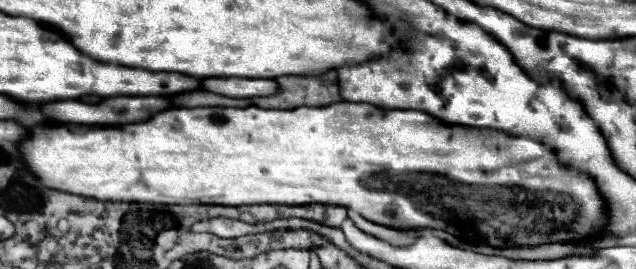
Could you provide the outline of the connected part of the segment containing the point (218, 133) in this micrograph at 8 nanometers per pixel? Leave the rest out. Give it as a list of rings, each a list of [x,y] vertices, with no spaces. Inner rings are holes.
[[[334,102],[330,106],[322,106],[322,108],[308,108],[308,106],[300,106],[294,110],[264,110],[258,106],[248,106],[248,108],[170,108],[170,112],[158,112],[158,116],[152,116],[150,120],[142,122],[142,124],[126,124],[126,126],[78,126],[76,132],[68,130],[64,124],[50,124],[50,126],[42,126],[42,128],[34,128],[28,140],[22,140],[22,152],[26,152],[26,164],[30,164],[30,168],[34,168],[34,174],[46,184],[46,188],[60,188],[62,192],[74,192],[78,196],[86,196],[86,198],[96,198],[96,200],[136,200],[136,202],[148,202],[148,204],[224,204],[224,206],[242,206],[242,204],[286,204],[286,206],[304,206],[304,204],[330,204],[330,206],[344,206],[344,208],[352,208],[356,210],[362,218],[374,222],[374,224],[382,224],[388,228],[402,228],[402,230],[420,230],[420,228],[434,228],[434,230],[444,230],[448,234],[460,236],[464,240],[470,242],[478,242],[478,244],[488,244],[494,248],[522,248],[522,246],[540,246],[540,244],[566,244],[572,242],[572,236],[582,236],[582,240],[586,238],[596,238],[602,232],[601,228],[608,220],[608,215],[605,207],[605,202],[602,199],[602,204],[596,205],[594,198],[592,198],[592,184],[588,184],[588,180],[592,180],[596,184],[596,180],[590,174],[584,172],[576,172],[574,168],[566,168],[562,156],[558,152],[554,152],[554,148],[550,148],[544,142],[538,140],[530,140],[524,136],[510,136],[506,132],[494,132],[494,130],[486,130],[486,128],[466,128],[466,126],[454,126],[454,124],[444,124],[442,120],[426,114],[426,112],[418,112],[418,110],[386,110],[386,108],[378,108],[374,104],[366,104],[366,102]],[[552,194],[556,194],[558,198],[558,224],[544,224],[544,222],[556,222],[556,198],[552,198]]]

